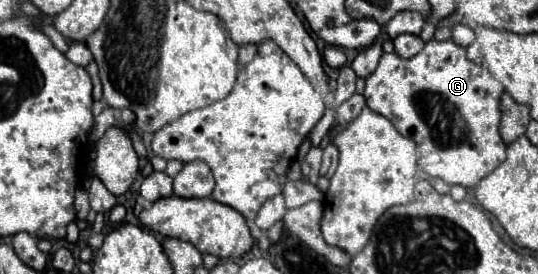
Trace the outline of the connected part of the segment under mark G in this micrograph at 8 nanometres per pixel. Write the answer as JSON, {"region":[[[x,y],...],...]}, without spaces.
{"region":[[[427,41],[425,49],[411,59],[403,59],[397,53],[385,53],[375,73],[365,79],[367,107],[387,117],[395,129],[417,143],[419,169],[429,177],[439,177],[447,185],[475,187],[487,173],[497,169],[505,157],[505,143],[497,131],[499,127],[499,97],[503,85],[481,65],[467,59],[467,49],[455,41]]]}

